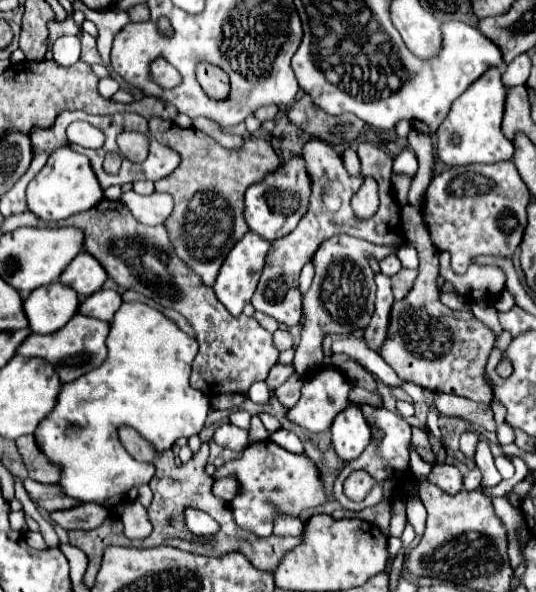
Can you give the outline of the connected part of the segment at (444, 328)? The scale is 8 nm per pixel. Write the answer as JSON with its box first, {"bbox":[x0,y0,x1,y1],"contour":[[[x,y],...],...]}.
{"bbox":[382,205,496,405],"contour":[[[402,205],[402,227],[406,241],[410,241],[420,259],[420,275],[406,299],[392,307],[392,323],[388,329],[388,343],[384,343],[382,359],[398,373],[400,379],[420,385],[434,393],[450,393],[490,405],[492,389],[484,379],[484,367],[494,347],[496,335],[470,311],[452,311],[440,303],[434,283],[438,279],[438,251],[428,239],[422,215],[410,205]]]}

